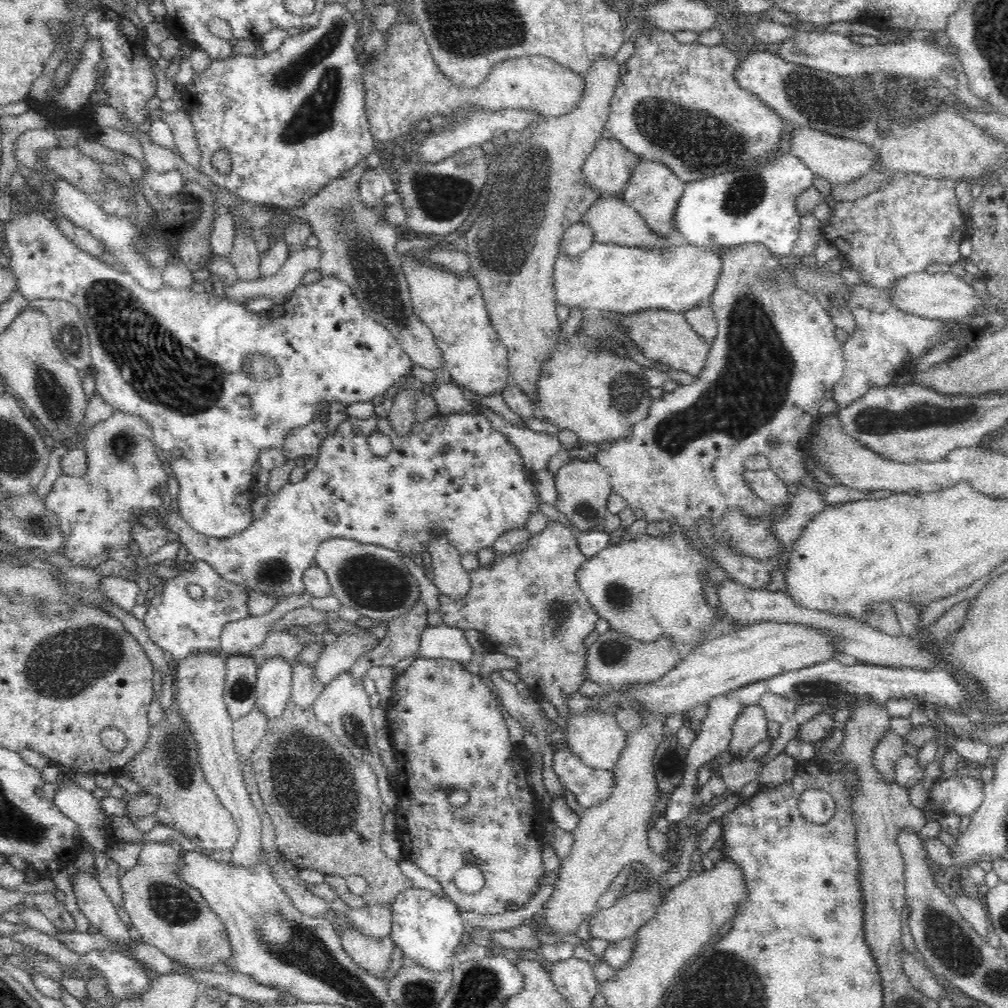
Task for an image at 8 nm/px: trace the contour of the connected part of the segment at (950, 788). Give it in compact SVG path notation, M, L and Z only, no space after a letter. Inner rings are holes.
M954 775L934 782L934 790L930 790L929 798L935 798L937 812L970 816L978 810L984 800L984 783L969 776Z

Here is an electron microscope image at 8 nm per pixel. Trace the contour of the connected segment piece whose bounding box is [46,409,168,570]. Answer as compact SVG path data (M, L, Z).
M113 409L113 414L107 420L96 423L84 437L82 446L87 454L86 474L83 477L58 477L50 493L46 495L46 509L56 515L66 536L65 552L61 554L73 561L76 567L97 570L98 566L108 559L103 554L106 550L129 549L133 537L127 519L138 518L141 511L162 505L162 496L154 491L167 486L168 472L156 452L152 423L120 409Z

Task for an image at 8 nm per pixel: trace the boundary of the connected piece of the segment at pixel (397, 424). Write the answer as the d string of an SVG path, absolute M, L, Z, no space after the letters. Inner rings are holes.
M404 387L393 396L388 420L392 423L396 435L409 435L416 423L416 393L414 392L416 389Z

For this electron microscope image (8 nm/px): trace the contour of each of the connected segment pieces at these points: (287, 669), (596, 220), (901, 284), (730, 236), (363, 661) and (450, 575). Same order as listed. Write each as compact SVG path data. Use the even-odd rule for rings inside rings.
M270 656L258 667L255 706L269 721L280 718L291 700L292 665L290 659Z
M620 196L599 197L588 212L584 212L582 223L586 223L592 229L594 242L596 243L614 243L620 246L628 246L632 248L651 248L652 250L660 250L660 248L668 248L670 242L667 237L656 235L648 225L644 222L644 218L636 212L631 206L628 206Z
M922 271L903 276L894 283L892 291L894 296L891 302L900 310L932 320L964 320L967 316L983 311L984 306L989 304L979 297L980 294L976 293L972 284L966 283L962 277L954 275L951 271L935 274Z
M791 153L774 154L762 163L750 164L734 172L724 172L724 174L685 183L684 192L673 216L673 227L688 240L687 244L705 246L719 253L728 246L760 242L778 257L790 256L796 240L800 238L801 214L795 207L795 200L812 184L814 184L814 173L796 156Z
M418 598L410 612L388 621L386 636L376 647L359 656L347 672L362 679L373 666L397 666L400 661L410 658L418 652L418 644L428 626L427 621L426 605Z
M433 537L430 541L429 552L432 556L432 569L434 570L433 583L436 588L445 594L448 598L452 600L462 600L470 590L470 577L468 573L465 572L463 565L461 564L461 555L458 550L454 548L454 545L448 541L448 537Z

